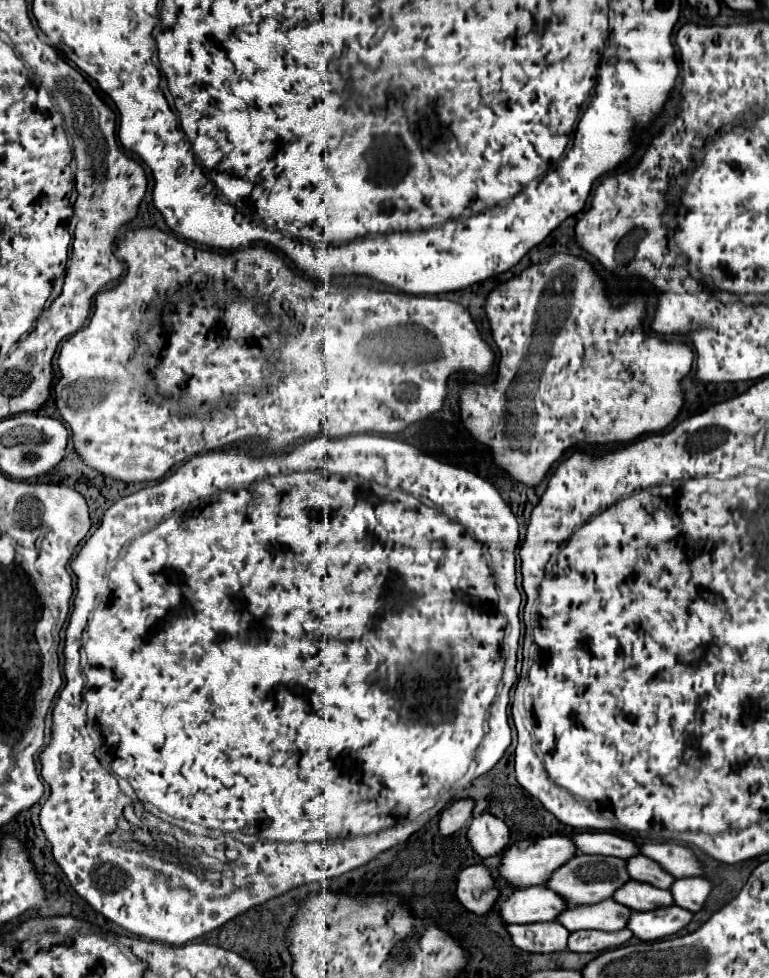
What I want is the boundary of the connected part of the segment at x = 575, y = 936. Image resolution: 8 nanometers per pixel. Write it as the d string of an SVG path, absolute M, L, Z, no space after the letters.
M630 929L622 931L574 931L568 937L568 949L574 953L602 953L614 947L624 945L626 941L632 939Z

